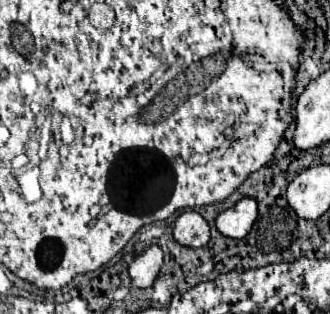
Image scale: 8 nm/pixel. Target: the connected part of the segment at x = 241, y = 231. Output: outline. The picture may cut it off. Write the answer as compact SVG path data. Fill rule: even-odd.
M241 198L233 208L223 210L217 216L215 226L227 238L243 238L251 230L255 218L257 218L257 202L253 198Z

